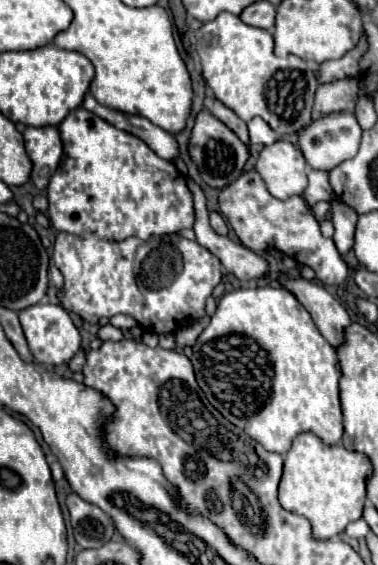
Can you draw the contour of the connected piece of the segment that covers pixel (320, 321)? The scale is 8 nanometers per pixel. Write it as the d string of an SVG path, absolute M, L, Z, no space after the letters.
M281 274L279 284L283 284L283 288L287 288L303 304L323 338L337 348L343 342L343 328L351 324L345 308L323 286L305 278L291 280L287 274Z

